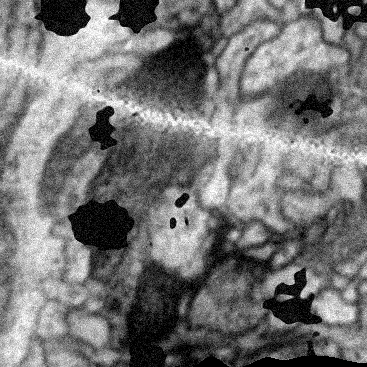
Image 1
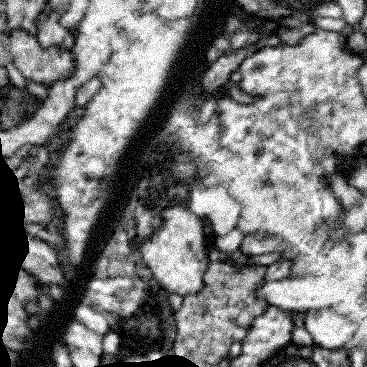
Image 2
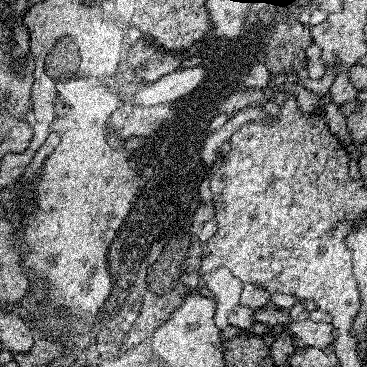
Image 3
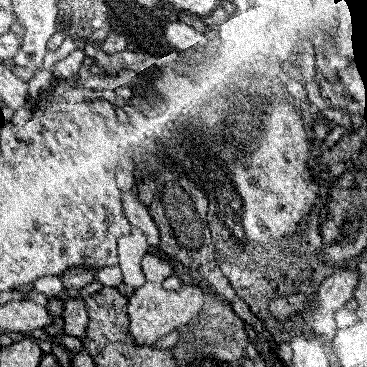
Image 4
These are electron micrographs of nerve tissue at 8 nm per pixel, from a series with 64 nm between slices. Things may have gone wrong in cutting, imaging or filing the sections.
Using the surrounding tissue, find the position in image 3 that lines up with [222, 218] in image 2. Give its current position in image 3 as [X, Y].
[228, 295]

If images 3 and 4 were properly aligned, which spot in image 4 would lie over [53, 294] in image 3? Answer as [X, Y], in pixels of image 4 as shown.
[303, 247]

